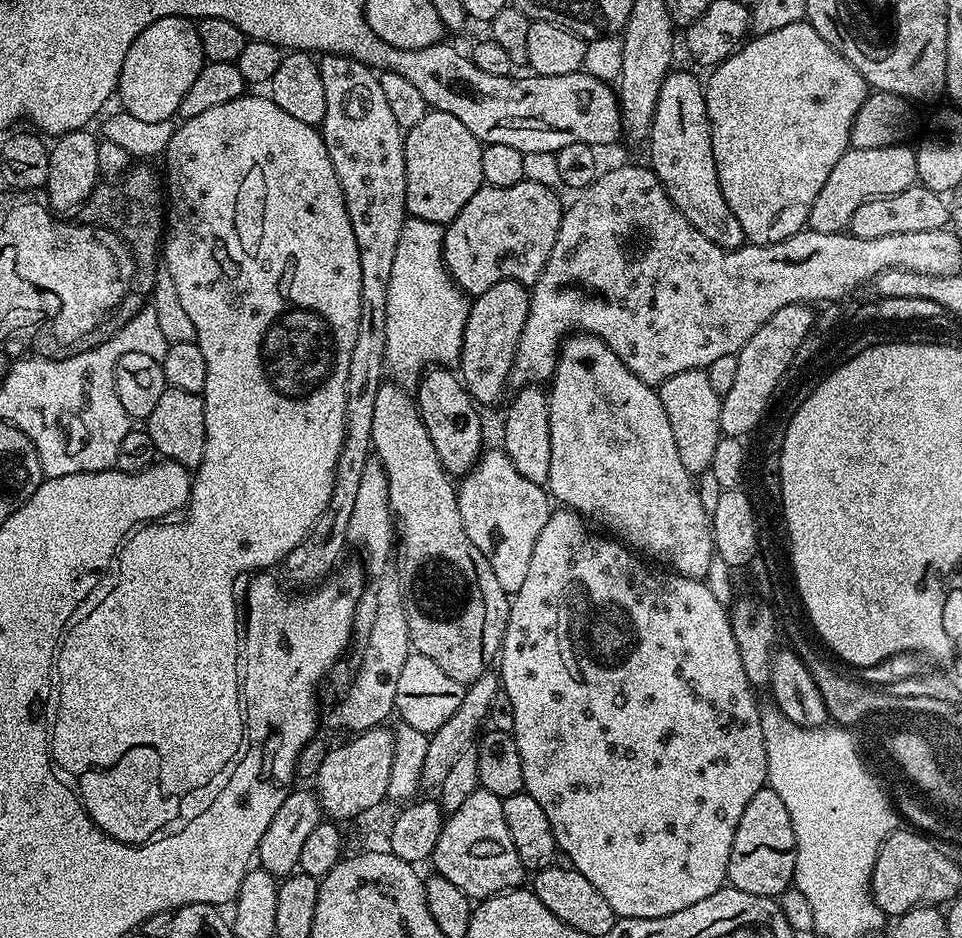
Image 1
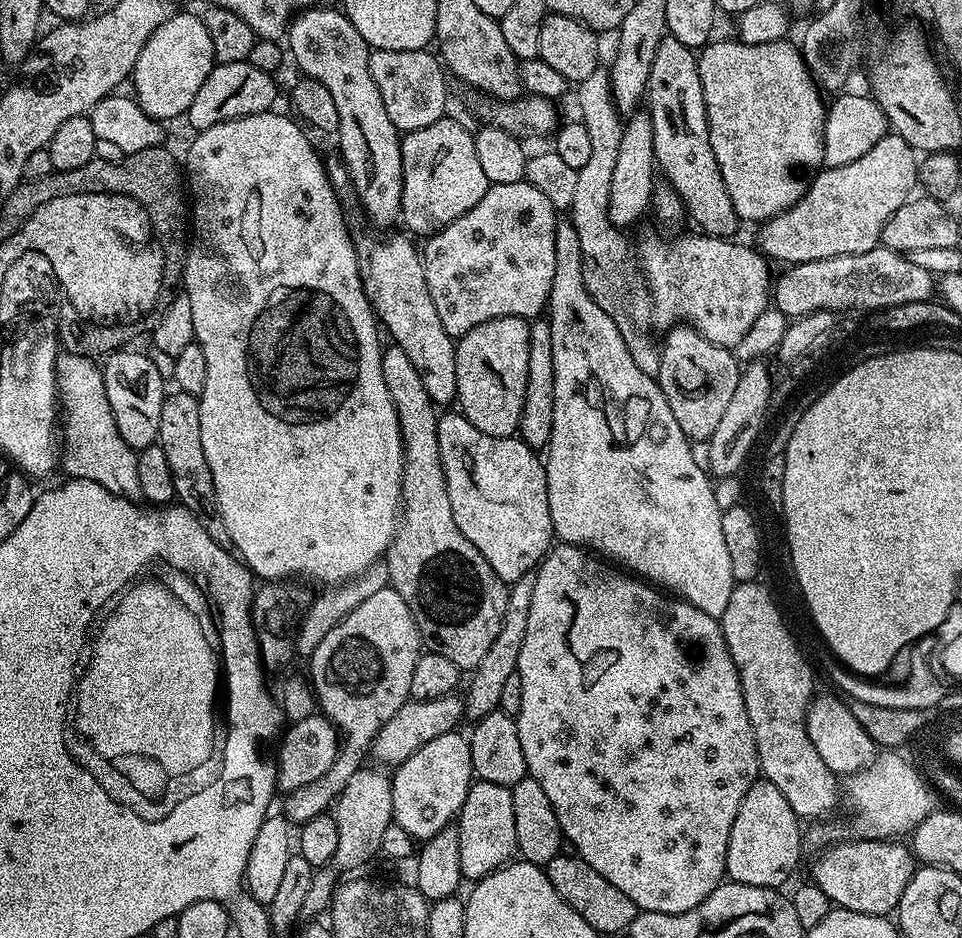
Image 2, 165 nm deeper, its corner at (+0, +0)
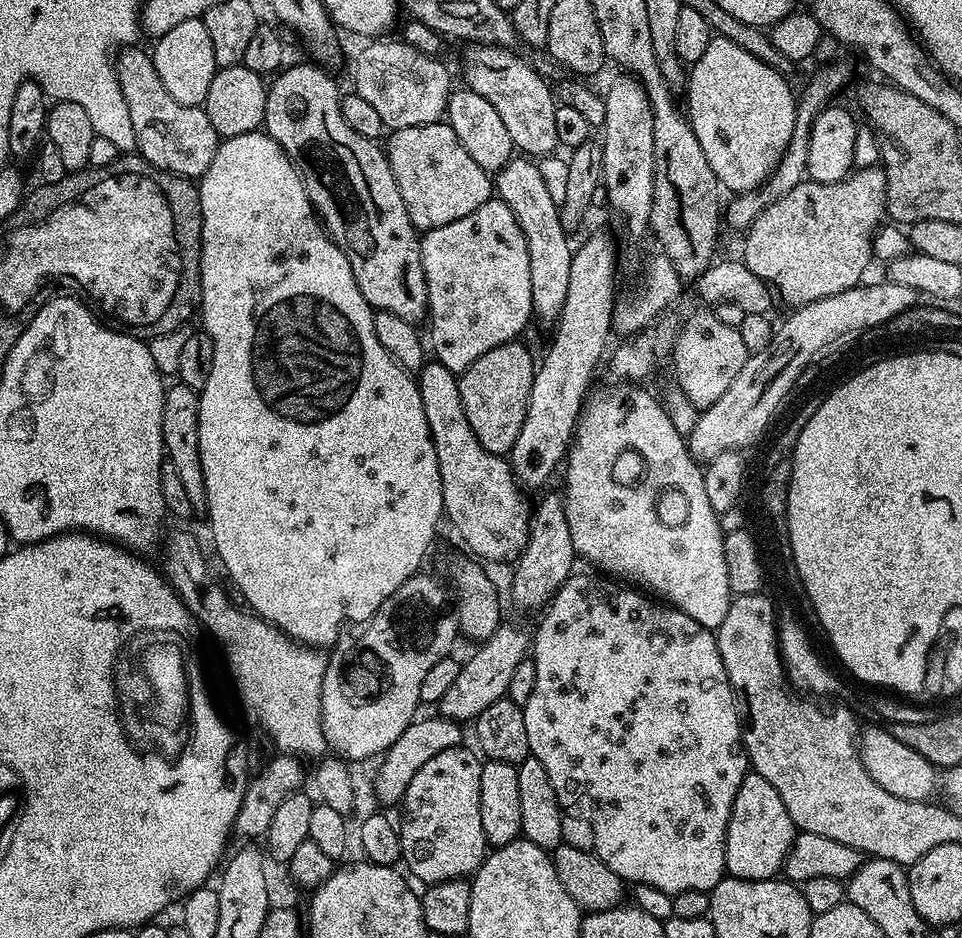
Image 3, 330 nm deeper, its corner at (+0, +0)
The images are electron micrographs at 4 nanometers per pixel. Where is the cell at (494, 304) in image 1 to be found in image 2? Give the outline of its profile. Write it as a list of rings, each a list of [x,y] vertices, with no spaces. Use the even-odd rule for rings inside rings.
[[[503,316],[502,318],[490,318],[490,322],[482,322],[474,326],[467,334],[456,340],[456,369],[458,370],[458,390],[455,403],[458,410],[470,421],[482,434],[490,434],[494,438],[506,438],[517,435],[520,419],[522,418],[522,402],[526,402],[526,369],[530,366],[530,330],[529,321],[523,316]]]

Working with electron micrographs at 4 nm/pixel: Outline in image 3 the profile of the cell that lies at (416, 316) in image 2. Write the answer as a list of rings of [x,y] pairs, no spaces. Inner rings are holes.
[[[307,63],[285,67],[273,79],[277,80],[268,84],[263,131],[282,146],[298,170],[325,232],[339,246],[342,254],[346,254],[346,262],[350,262],[350,270],[358,282],[358,290],[362,290],[362,298],[366,298],[374,310],[398,314],[398,318],[413,322],[423,321],[428,315],[428,291],[420,257],[420,236],[410,222],[410,214],[406,214],[406,202],[402,202],[398,182],[394,182],[385,149],[377,141],[362,138],[358,130],[350,130],[350,126],[346,126],[346,118],[342,118],[340,109],[342,89],[332,81],[328,73],[331,71],[315,63]]]

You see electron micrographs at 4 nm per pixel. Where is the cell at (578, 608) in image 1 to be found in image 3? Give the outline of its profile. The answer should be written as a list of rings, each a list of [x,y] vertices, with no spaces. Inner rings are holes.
[[[600,574],[595,575],[569,576],[543,609],[544,625],[537,630],[536,636],[534,632],[530,652],[536,661],[538,678],[534,682],[534,694],[530,694],[530,698],[522,705],[526,718],[528,751],[534,758],[538,758],[538,762],[542,762],[546,775],[554,785],[554,794],[558,794],[560,805],[568,806],[583,796],[590,803],[596,804],[596,813],[592,816],[592,840],[596,843],[594,851],[598,859],[606,862],[606,866],[610,866],[610,870],[614,870],[614,874],[618,874],[621,880],[629,885],[645,884],[660,892],[711,893],[719,880],[726,876],[724,847],[730,814],[738,786],[742,786],[742,778],[750,771],[748,754],[744,750],[744,739],[740,733],[736,696],[732,693],[726,666],[722,666],[722,654],[718,654],[715,631],[694,622],[694,618],[682,614],[682,610],[657,602],[651,595],[635,587],[625,586]]]

